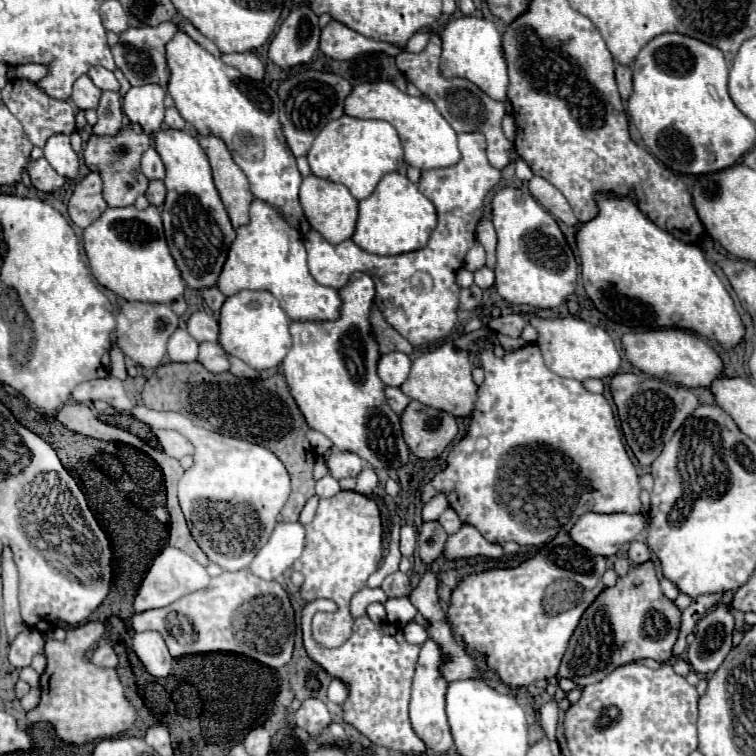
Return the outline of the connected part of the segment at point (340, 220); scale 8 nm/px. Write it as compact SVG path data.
M308 175L308 177L304 177L302 187L300 187L300 205L302 205L304 215L306 215L308 223L312 225L312 229L322 233L322 237L328 243L336 245L346 239L352 239L356 221L358 221L358 201L350 195L350 191L344 185L320 179L316 175Z

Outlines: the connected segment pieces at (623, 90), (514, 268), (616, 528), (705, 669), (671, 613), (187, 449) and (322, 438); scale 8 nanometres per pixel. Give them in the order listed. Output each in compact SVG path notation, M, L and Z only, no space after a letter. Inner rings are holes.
M616 63L616 85L618 85L620 97L626 101L632 95L632 67Z
M502 187L494 193L492 223L498 233L496 247L496 291L514 305L532 305L540 309L558 307L576 289L578 265L554 217L530 193L514 187Z
M584 513L572 527L570 537L592 555L612 557L622 545L634 541L646 529L644 513Z
M716 607L698 621L696 639L688 645L688 663L700 675L712 675L732 649L734 617L728 607Z
M646 561L632 565L626 577L618 577L618 583L604 589L584 611L564 653L558 675L572 679L584 687L604 679L614 667L638 659L656 659L668 663L672 659L672 645L676 643L678 633L680 609L662 593L654 563Z
M154 431L154 435L158 437L164 453L168 453L170 457L184 457L184 455L192 455L194 453L194 445L180 435L178 431Z
M310 429L310 431L306 433L306 437L308 437L310 445L316 449L318 455L328 455L328 453L330 453L330 449L332 449L332 441L330 441L326 435L322 435L322 433Z

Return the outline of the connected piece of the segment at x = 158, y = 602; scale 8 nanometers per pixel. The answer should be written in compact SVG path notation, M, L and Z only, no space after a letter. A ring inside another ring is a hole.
M166 547L152 563L146 579L142 581L142 587L134 599L134 609L136 611L144 611L144 609L158 609L158 607L166 607L170 603L174 603L176 599L192 593L192 591L200 591L204 587L208 587L208 573L206 567L200 565L194 557L190 557L188 553L176 549L176 547Z

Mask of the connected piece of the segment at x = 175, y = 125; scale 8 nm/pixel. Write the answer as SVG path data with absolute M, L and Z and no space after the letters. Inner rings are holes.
M172 107L172 109L166 109L166 117L164 117L164 123L172 129L184 129L186 127L186 121L180 117L178 109Z

